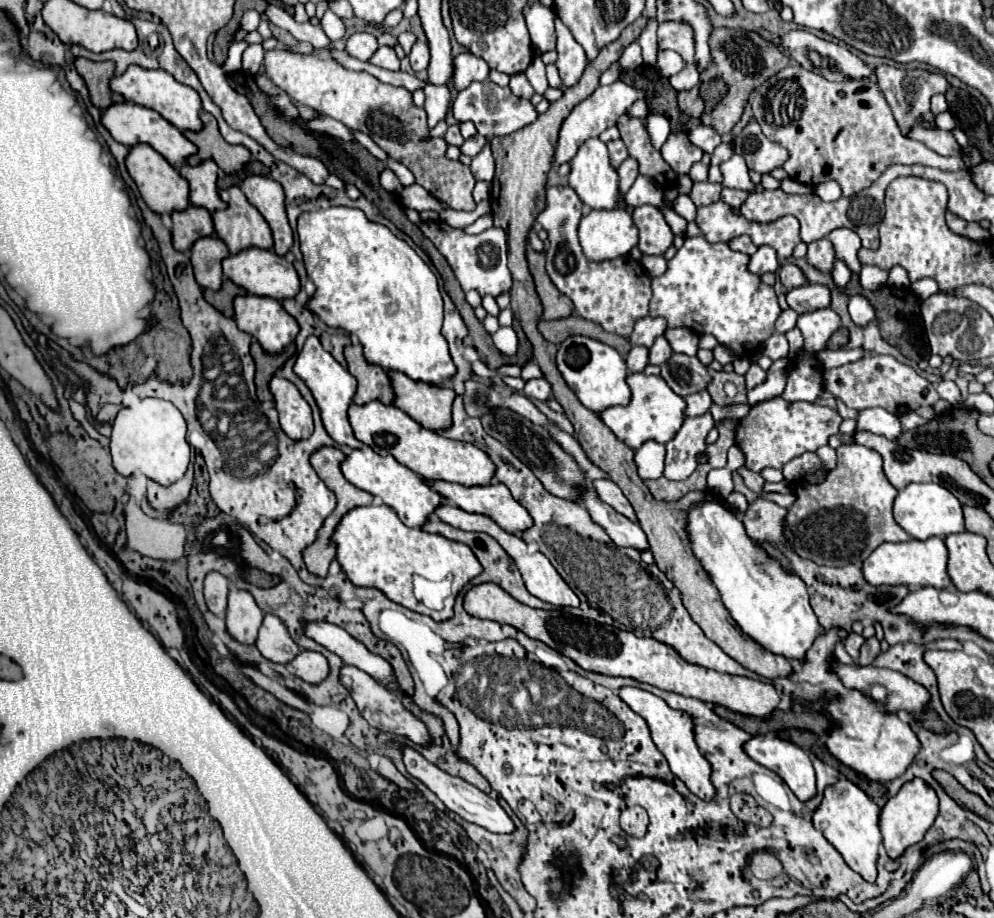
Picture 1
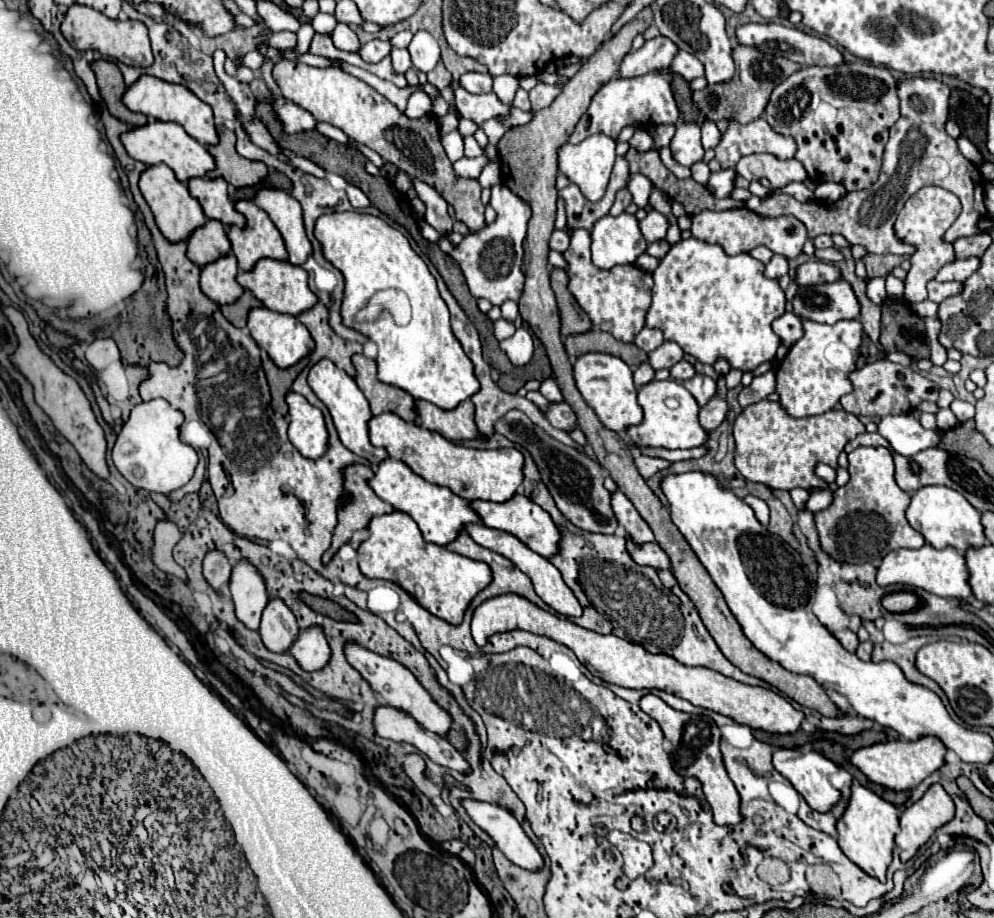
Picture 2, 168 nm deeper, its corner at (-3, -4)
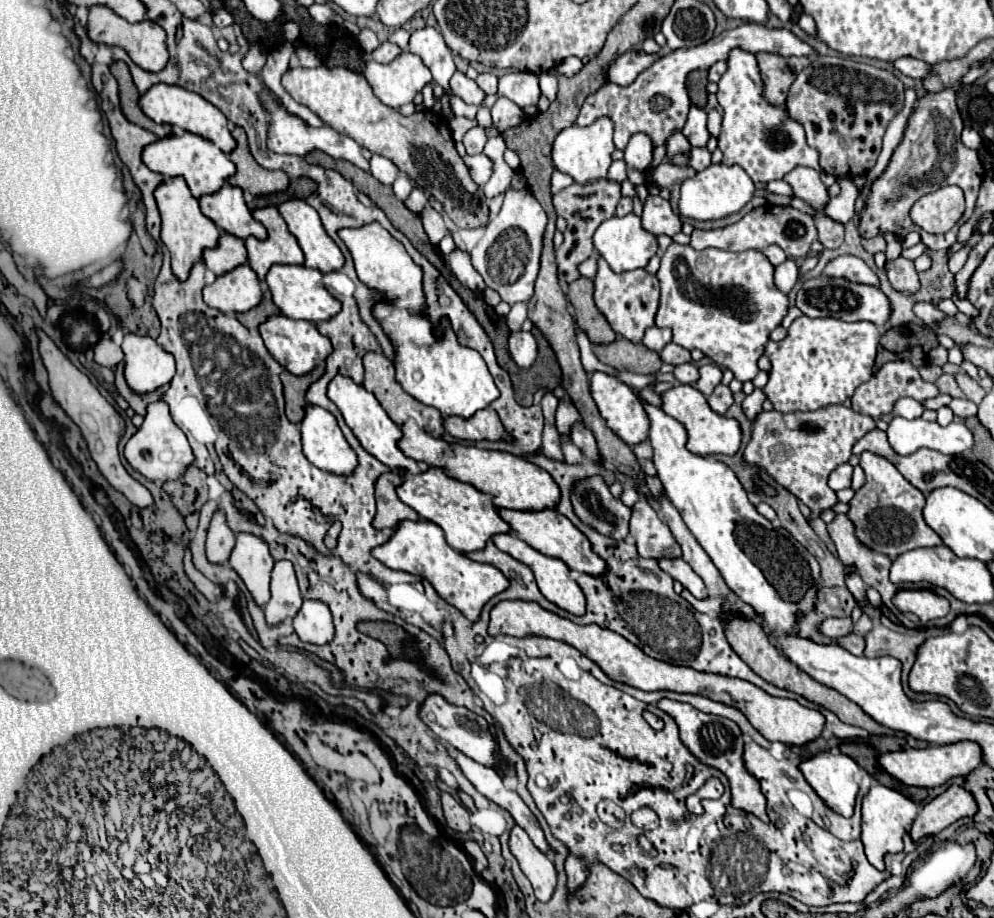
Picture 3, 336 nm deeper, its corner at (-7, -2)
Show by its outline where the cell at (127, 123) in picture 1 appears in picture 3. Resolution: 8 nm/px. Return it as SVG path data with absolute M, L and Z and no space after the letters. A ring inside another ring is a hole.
M185 131L181 135L171 133L169 137L149 143L147 147L143 147L141 157L143 157L143 163L151 171L161 173L163 177L181 175L187 181L193 197L215 193L217 189L221 189L227 183L227 177L231 177L235 173L235 165L229 161L229 157L223 151L219 151L219 147L215 147L211 141L203 139L201 135L195 135L189 131Z

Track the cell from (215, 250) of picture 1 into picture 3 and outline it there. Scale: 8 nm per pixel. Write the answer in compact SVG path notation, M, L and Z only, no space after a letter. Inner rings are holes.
M243 263L227 275L219 275L211 285L205 287L203 299L209 307L219 309L225 315L253 309L261 301L261 287L255 271Z

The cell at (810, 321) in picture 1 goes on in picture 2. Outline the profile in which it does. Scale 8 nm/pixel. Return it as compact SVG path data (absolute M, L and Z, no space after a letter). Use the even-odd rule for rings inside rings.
M803 321L803 337L793 343L785 359L779 363L775 377L781 407L791 417L821 415L839 403L839 399L851 393L853 383L849 375L857 369L859 347L863 343L863 325L859 321L839 321L835 325L819 325L815 321Z

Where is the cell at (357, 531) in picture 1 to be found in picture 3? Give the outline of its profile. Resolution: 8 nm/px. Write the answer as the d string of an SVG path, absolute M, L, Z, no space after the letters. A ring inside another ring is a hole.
M423 519L399 521L391 539L387 543L375 547L371 551L371 555L375 559L379 559L385 567L427 579L433 585L433 589L439 593L439 597L445 599L455 609L459 609L469 621L477 621L483 605L493 595L497 595L509 587L507 577L497 567L471 561L463 553L451 549L445 541L441 527L431 521L423 521Z

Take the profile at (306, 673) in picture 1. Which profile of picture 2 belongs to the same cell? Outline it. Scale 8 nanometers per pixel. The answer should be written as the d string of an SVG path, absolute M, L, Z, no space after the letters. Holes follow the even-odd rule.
M311 625L307 629L301 629L289 651L305 671L323 669L331 655L331 649L321 625Z

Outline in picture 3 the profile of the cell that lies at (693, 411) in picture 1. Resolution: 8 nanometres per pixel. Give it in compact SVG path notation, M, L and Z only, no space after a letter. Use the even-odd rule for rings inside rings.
M703 365L699 367L699 379L693 383L693 387L699 389L705 397L709 397L719 383L721 383L721 369L717 365Z

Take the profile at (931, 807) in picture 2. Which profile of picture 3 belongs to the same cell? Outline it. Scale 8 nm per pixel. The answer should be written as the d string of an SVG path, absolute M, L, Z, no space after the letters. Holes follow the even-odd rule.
M951 785L945 793L925 803L911 827L911 839L917 843L925 835L935 835L955 823L961 817L973 817L977 813L975 799L959 785Z

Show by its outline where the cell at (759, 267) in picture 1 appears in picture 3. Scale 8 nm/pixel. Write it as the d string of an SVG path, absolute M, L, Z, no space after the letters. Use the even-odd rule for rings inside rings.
M789 257L787 261L783 261L781 265L775 267L775 285L783 291L783 293L789 293L793 289L797 281L797 265L795 261Z

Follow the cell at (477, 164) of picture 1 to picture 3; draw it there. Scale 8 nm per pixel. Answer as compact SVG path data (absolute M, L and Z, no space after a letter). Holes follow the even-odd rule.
M501 97L497 99L497 103L491 107L491 117L493 117L493 127L503 133L515 125L519 125L523 121L523 111L521 107L515 107L515 103L511 103L509 99Z

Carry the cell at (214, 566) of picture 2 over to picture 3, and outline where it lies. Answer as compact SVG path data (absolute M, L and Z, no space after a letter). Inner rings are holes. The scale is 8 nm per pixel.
M217 511L211 519L211 527L209 527L209 535L207 535L209 563L225 565L231 555L231 547L235 547L235 533L227 527L225 515Z

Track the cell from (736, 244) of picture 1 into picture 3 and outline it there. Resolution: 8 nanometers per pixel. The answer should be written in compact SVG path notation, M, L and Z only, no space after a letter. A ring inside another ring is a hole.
M771 245L771 247L767 247L765 251L763 251L763 255L771 261L771 265L779 265L779 263L783 263L785 259L787 259L787 255L785 255L785 251L781 249L781 247L777 247L777 245Z

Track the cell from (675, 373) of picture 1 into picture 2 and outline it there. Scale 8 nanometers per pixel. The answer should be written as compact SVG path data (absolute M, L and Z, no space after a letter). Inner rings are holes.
M685 359L671 367L671 377L673 377L675 381L685 381L685 379L691 379L693 375L695 375L695 369L693 369L693 365L687 363Z

